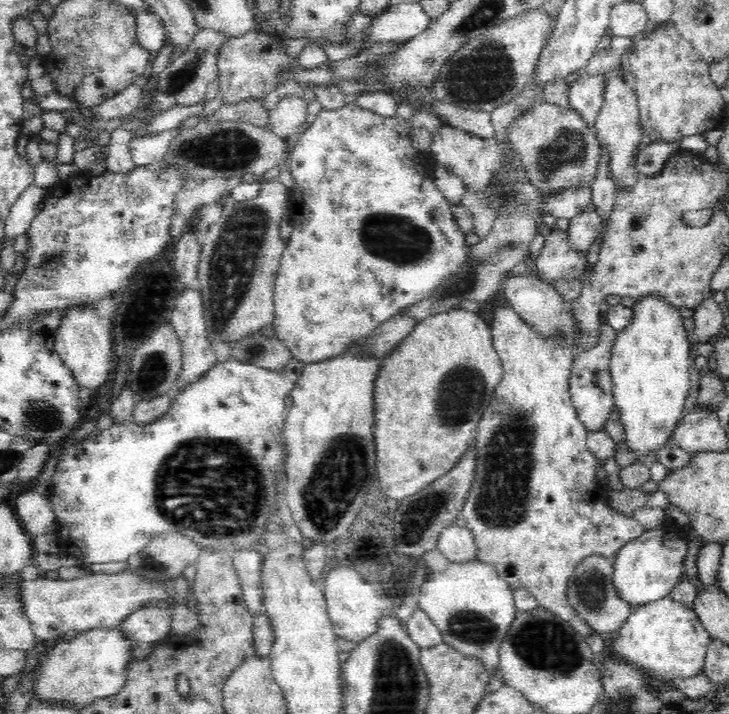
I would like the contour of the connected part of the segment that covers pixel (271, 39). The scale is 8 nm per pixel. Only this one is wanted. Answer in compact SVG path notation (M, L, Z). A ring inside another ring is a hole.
M262 31L247 32L244 36L236 38L230 37L220 48L217 54L217 67L219 76L219 96L222 103L230 106L238 105L243 101L254 101L264 99L278 86L280 77L278 70L288 64L297 62L286 51L286 46L282 45L283 37L270 35Z

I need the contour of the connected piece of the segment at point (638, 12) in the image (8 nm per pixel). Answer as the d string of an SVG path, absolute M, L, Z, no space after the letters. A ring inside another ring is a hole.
M622 1L611 8L609 31L612 36L628 36L637 39L649 24L646 9L638 1Z

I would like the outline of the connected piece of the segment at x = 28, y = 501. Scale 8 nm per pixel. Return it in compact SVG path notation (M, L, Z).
M25 491L15 496L14 510L26 532L38 536L53 530L56 517L49 498L50 495L45 497L36 491Z

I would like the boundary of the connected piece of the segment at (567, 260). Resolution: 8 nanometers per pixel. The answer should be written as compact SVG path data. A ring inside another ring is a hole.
M556 228L546 236L544 246L532 265L543 281L581 279L585 272L587 254L576 252L569 243L568 231Z

